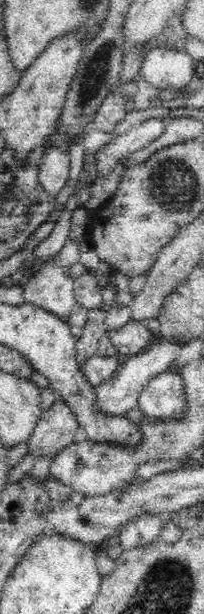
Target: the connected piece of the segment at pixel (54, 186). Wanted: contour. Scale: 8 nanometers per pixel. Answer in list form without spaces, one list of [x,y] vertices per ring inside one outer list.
[[[51,147],[42,151],[39,164],[39,181],[43,189],[55,196],[68,182],[73,182],[70,177],[69,155],[63,149]]]

